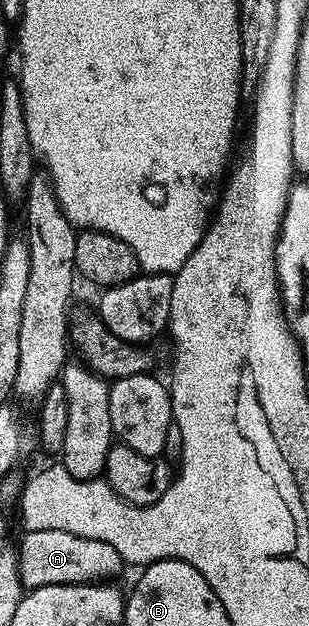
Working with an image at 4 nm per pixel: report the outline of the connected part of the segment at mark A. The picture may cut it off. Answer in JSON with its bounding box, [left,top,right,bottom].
[17,530,124,590]

